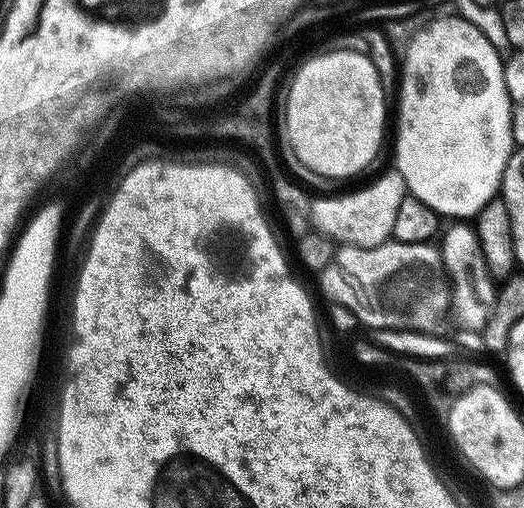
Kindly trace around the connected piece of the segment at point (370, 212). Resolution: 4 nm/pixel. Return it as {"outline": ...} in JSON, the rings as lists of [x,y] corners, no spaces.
{"outline":[[[389,169],[375,183],[350,191],[347,195],[330,195],[309,204],[313,230],[333,239],[335,244],[348,247],[375,247],[393,236],[396,209],[408,194],[404,177],[396,169]]]}

